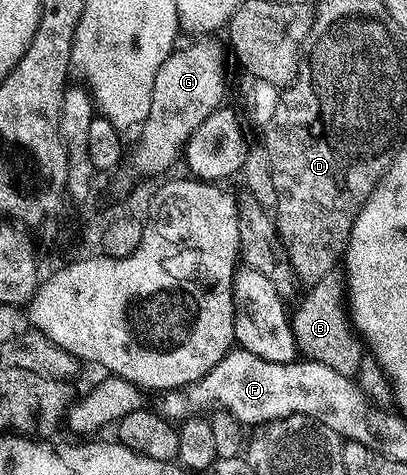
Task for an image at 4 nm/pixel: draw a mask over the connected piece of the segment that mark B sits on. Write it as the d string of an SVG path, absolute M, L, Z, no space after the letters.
M339 270L326 273L322 281L311 284L307 288L304 300L293 310L290 315L292 332L296 338L297 352L304 359L313 359L334 373L342 373L354 377L362 370L360 363L366 359L366 347L358 338L346 306L346 279Z

